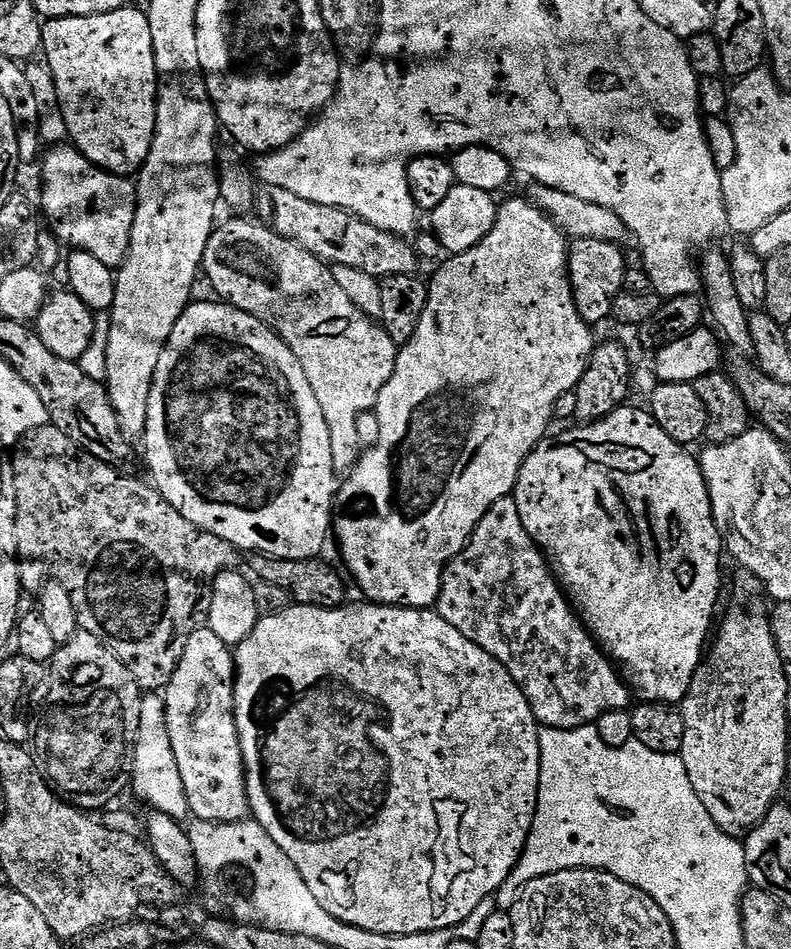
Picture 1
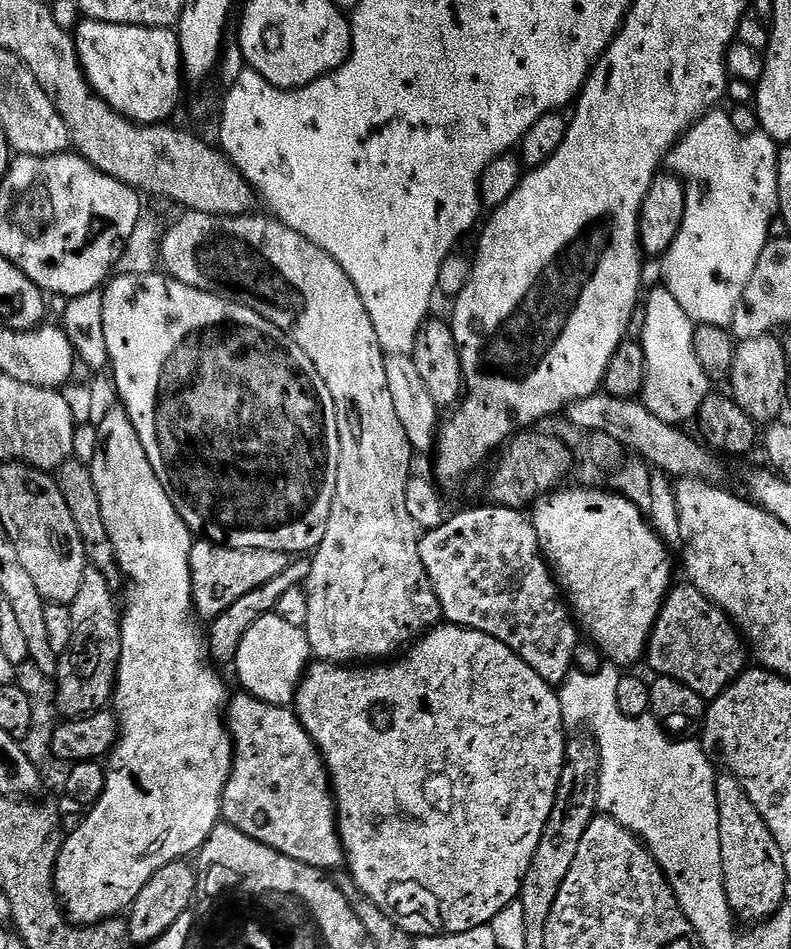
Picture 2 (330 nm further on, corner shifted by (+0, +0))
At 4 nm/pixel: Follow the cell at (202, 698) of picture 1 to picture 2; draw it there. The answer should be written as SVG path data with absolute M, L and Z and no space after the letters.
M237 691L226 705L226 727L232 736L232 773L226 782L222 816L242 834L321 870L345 867L336 802L324 759L295 711Z

